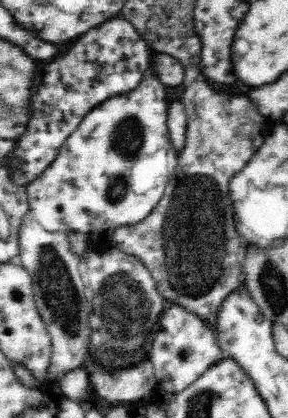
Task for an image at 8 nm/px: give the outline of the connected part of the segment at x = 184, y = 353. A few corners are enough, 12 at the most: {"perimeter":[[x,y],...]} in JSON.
{"perimeter":[[167,303],[146,351],[179,393],[224,356],[215,331]]}

